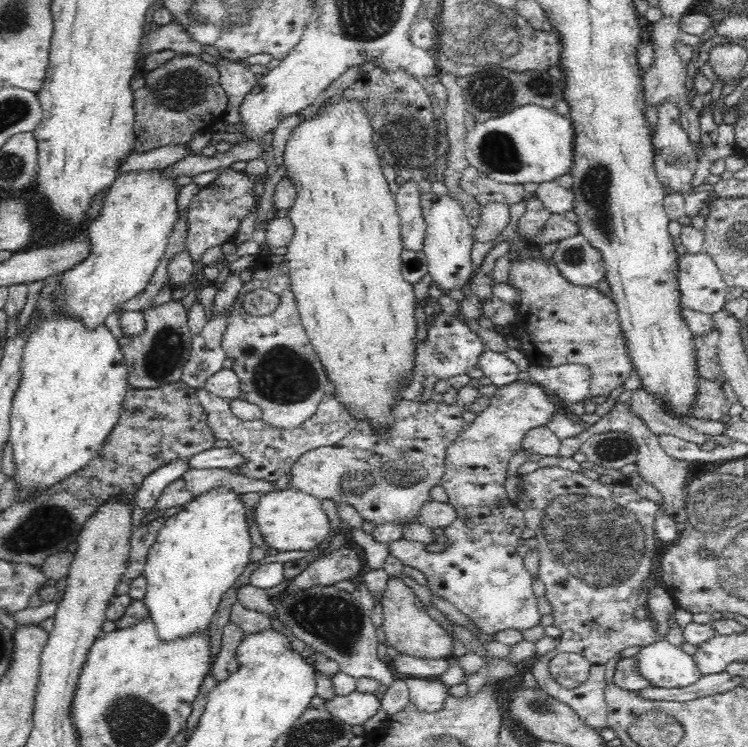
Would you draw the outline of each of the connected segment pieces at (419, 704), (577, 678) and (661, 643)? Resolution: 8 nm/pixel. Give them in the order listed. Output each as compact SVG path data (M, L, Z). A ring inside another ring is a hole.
M425 677L404 678L409 688L410 702L422 712L438 712L443 707L448 686L438 680L426 680Z
M575 653L556 654L548 662L554 681L568 689L582 686L589 678L590 667L588 660Z
M664 638L642 647L634 657L636 669L652 687L687 688L703 676L692 655Z

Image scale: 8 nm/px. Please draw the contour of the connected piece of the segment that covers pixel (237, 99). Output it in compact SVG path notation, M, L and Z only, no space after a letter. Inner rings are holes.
M228 58L217 59L217 61L220 84L228 95L226 116L223 116L222 121L236 124L240 122L240 105L256 86L257 79L245 62L232 61Z

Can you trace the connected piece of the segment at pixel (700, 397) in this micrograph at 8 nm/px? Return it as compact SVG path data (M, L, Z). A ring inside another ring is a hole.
M701 378L698 380L697 397L694 402L694 418L720 421L729 414L731 403L726 398L718 381Z

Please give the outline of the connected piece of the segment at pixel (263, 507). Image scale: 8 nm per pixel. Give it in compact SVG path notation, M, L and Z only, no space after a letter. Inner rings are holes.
M287 488L261 494L254 506L254 520L258 524L262 541L278 552L288 550L312 550L326 539L332 531L330 520L324 513L318 497Z

